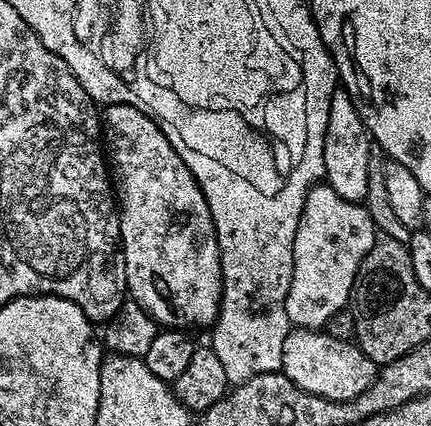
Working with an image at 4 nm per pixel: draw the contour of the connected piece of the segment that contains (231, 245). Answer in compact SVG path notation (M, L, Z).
M203 171L196 181L205 193L209 213L215 222L215 236L219 242L219 264L223 274L223 296L219 302L219 316L210 328L209 346L225 365L228 384L247 383L249 377L261 373L282 372L281 348L287 332L292 330L285 313L285 297L293 277L293 237L301 221L301 209L310 188L310 172L297 174L292 188L271 201L271 233L239 233L239 223L231 221L231 213L223 211L219 189L211 187L211 177L217 171Z

